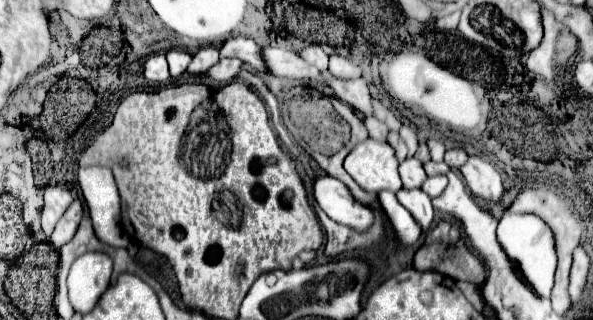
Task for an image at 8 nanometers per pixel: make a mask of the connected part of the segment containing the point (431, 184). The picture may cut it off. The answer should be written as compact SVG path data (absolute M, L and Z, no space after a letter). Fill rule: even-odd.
M428 176L426 182L422 184L422 190L424 190L430 198L434 198L434 196L438 196L438 194L446 188L446 184L448 184L448 178L446 178L446 176Z

